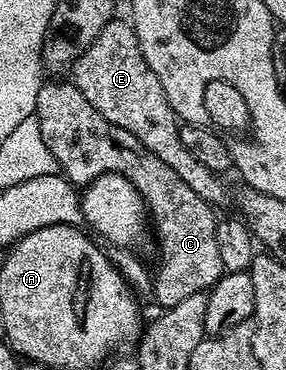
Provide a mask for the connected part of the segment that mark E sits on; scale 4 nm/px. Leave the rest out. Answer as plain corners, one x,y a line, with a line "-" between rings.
113,18
108,21
98,38
94,38
90,47
72,63
70,80
82,94
82,98
86,98
86,102
90,102
90,106
94,106
94,110
98,110
102,118
106,118
106,122
122,126
126,134
134,134
134,138
138,138
138,142
142,142
142,146
146,146
150,154
162,158
162,162
166,162
166,166
170,166
170,170
174,170
178,178
182,178
182,182
186,182
186,186
190,186
190,190
198,194
198,198
213,206
227,202
228,188
220,181
223,180
221,173
202,166
202,162
198,162
198,158
194,158
194,154
190,154
190,150
182,146
177,114
166,98
166,90
162,90
162,82
158,82
158,74
150,70
150,66
146,66
146,58
142,58
142,46
138,46
136,31
127,19

